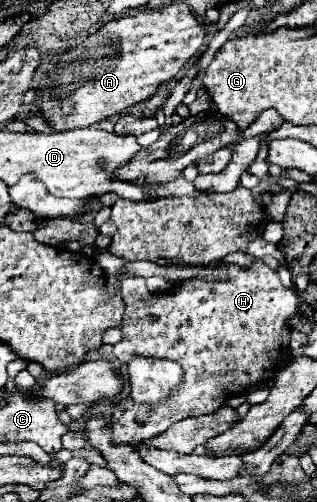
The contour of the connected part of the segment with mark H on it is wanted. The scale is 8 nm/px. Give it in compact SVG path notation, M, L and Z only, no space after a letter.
M100 254L96 262L104 274L114 274L122 282L126 310L120 326L122 340L114 346L114 356L120 362L130 362L136 354L160 356L178 362L184 370L182 386L154 410L134 404L130 396L116 400L110 414L112 442L116 446L150 440L178 420L212 414L232 394L242 394L258 384L268 386L276 372L288 364L290 326L286 320L296 312L298 294L284 288L276 270L262 260L254 260L248 268L232 266L236 274L230 272L224 280L184 280L182 286L164 294L150 294L144 278L124 276L124 260L114 254Z

